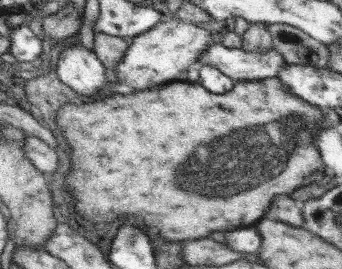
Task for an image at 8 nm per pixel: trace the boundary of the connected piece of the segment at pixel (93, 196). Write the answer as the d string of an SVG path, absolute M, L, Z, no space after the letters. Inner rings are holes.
M172 18L170 21L165 21L157 24L145 33L134 37L125 57L119 61L117 69L109 72L111 82L122 83L128 85L134 91L131 94L112 94L105 99L95 102L87 102L81 105L75 103L64 105L60 109L58 115L58 124L65 129L69 141L75 145L75 149L79 149L81 159L73 159L75 161L75 169L69 175L69 185L73 189L73 195L77 199L77 209L87 215L89 219L109 219L109 207L111 213L123 217L123 215L135 215L139 217L143 223L147 223L149 227L157 227L161 231L163 237L173 240L200 240L201 238L208 238L213 231L229 232L239 227L247 227L251 223L259 223L259 219L269 211L271 201L281 195L281 193L289 193L295 187L301 187L301 183L313 175L315 171L323 171L319 153L315 151L313 145L313 135L317 133L317 121L323 119L323 113L310 103L305 102L299 97L286 91L286 87L279 82L279 78L267 78L259 81L239 81L235 84L235 89L231 89L229 93L223 95L215 95L209 89L205 89L203 84L199 81L186 82L181 79L181 75L199 61L199 57L209 49L211 45L215 44L213 39L213 32L207 31L202 26L194 25L193 23L180 21L178 18ZM279 105L285 105L283 111L283 119L279 119ZM153 207L189 207L189 209L153 209Z

